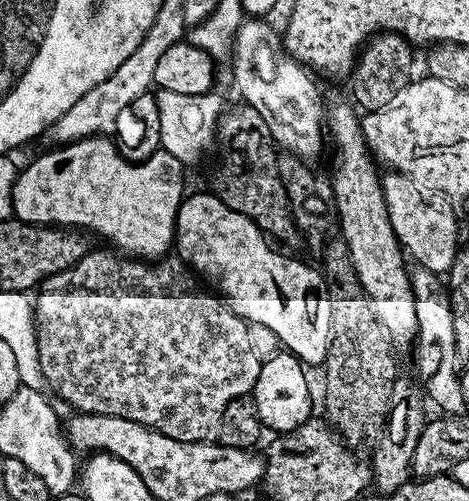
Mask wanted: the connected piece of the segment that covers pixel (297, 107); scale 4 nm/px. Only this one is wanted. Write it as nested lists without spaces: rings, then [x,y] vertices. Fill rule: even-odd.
[[[248,18],[238,29],[231,52],[235,85],[242,96],[240,98],[265,119],[265,125],[269,127],[270,135],[280,150],[299,157],[308,164],[316,164],[321,145],[323,141],[325,143],[326,104],[323,105],[323,97],[311,79],[312,74],[288,55],[280,32],[267,23],[269,22],[260,18]]]

